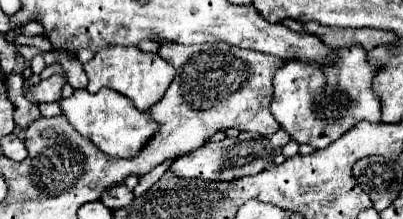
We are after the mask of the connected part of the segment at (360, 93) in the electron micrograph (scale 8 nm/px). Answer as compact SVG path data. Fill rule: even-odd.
M342 46L332 48L334 58L326 64L312 64L302 60L286 60L282 68L274 74L274 98L272 98L272 114L280 122L280 126L296 140L298 144L310 144L312 148L326 148L342 134L346 134L360 120L380 120L380 98L374 94L374 68L368 62L368 52L358 46Z

